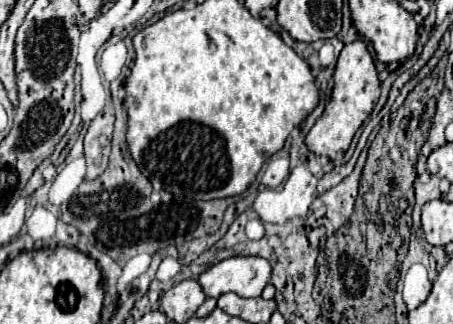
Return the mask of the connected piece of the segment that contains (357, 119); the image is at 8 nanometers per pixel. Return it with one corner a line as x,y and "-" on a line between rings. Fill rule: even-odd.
362,40
350,42
342,48
332,76
334,76
334,86
332,86
330,100
328,100
322,116
316,120
316,124
308,132
304,144
308,146
310,152
314,152
318,156
326,154
330,160
342,160
356,130
370,116
370,112
374,110
374,106
378,102
380,80
378,80
378,72
374,68
374,60

